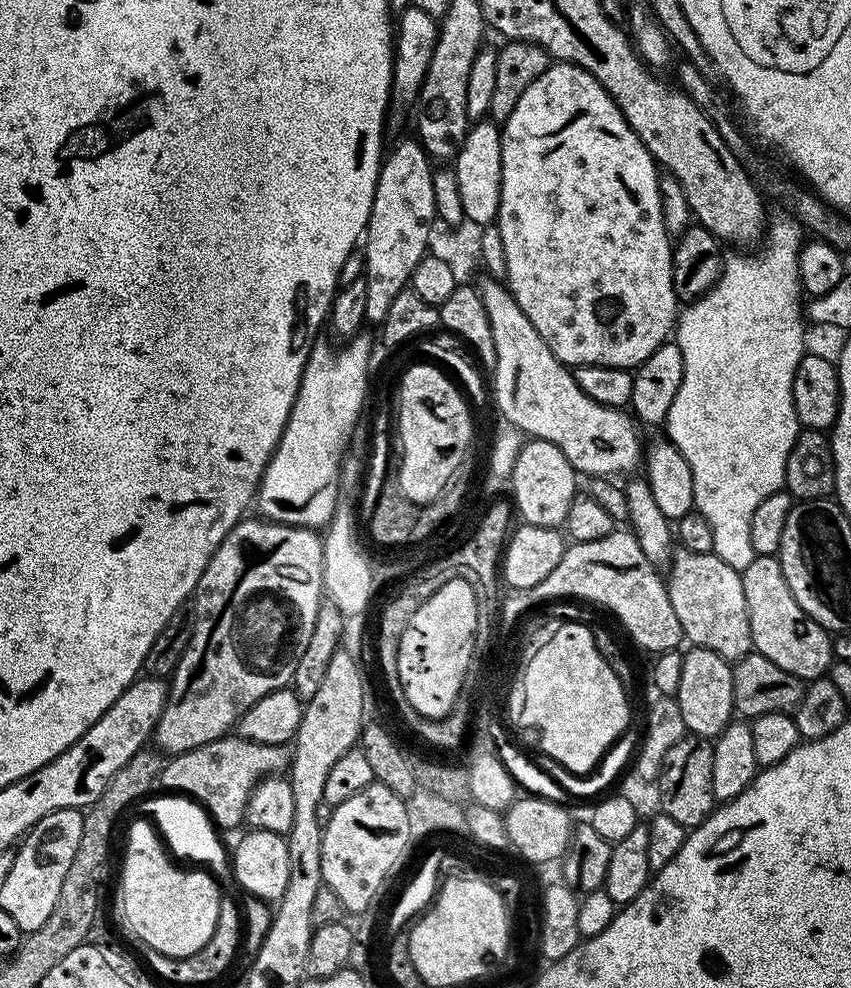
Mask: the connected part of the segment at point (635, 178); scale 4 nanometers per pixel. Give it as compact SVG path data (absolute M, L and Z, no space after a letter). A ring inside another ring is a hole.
M559 62L549 66L542 75L538 78L534 78L534 82L530 82L530 86L526 86L526 90L522 90L522 99L518 101L518 106L514 106L510 118L503 121L500 141L502 142L502 186L500 187L498 227L502 234L502 246L506 249L506 270L508 271L506 287L508 291L514 294L518 306L522 306L522 314L526 314L526 318L530 318L530 323L534 325L534 330L538 330L538 334L542 334L542 342L546 342L546 346L550 346L550 350L563 364L569 366L593 364L594 366L627 368L629 370L639 368L642 362L646 362L646 358L650 358L650 354L654 354L654 350L658 350L658 346L665 344L669 337L673 335L678 319L678 301L674 294L674 282L672 281L672 250L674 244L668 235L666 226L662 222L662 202L658 194L660 176L658 175L658 165L656 161L653 160L651 154L646 150L646 146L638 138L638 134L634 134L634 130L626 122L626 118L621 114L618 110L618 106L610 98L610 94L606 94L606 90L603 86L586 70L582 70L573 64L561 64Z

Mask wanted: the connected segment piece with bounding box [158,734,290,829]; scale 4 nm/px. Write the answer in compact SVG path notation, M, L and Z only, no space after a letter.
M225 734L219 740L173 755L169 760L172 761L161 767L159 787L199 802L209 817L223 829L245 823L252 793L265 778L283 773L289 767L290 752L283 744L259 744L239 734Z

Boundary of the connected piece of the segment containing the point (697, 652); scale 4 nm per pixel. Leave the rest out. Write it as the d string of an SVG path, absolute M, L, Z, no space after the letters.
M695 646L687 650L689 652L683 653L682 678L678 682L678 690L674 698L678 702L678 710L682 710L685 729L691 735L715 738L734 719L732 664L718 654L714 654L714 650Z

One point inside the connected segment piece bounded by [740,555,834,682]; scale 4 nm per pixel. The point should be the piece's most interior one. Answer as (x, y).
(782, 631)

